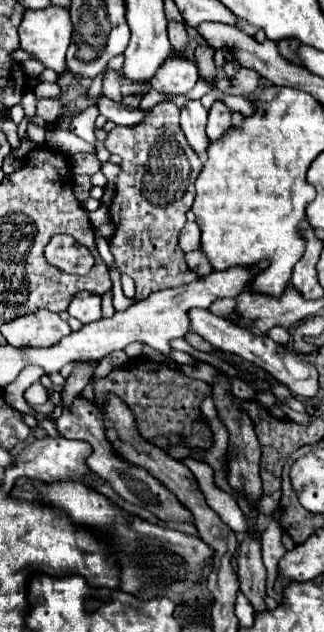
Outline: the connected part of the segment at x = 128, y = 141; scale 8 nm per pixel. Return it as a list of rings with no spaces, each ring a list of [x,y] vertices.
[[[165,100],[159,102],[139,126],[115,126],[105,148],[121,156],[121,174],[115,180],[115,206],[109,208],[115,224],[111,252],[123,274],[135,280],[135,300],[165,288],[183,286],[197,278],[185,264],[185,254],[177,246],[177,236],[185,226],[185,214],[191,210],[193,182],[203,168],[201,158],[187,146],[179,124],[179,108]]]

